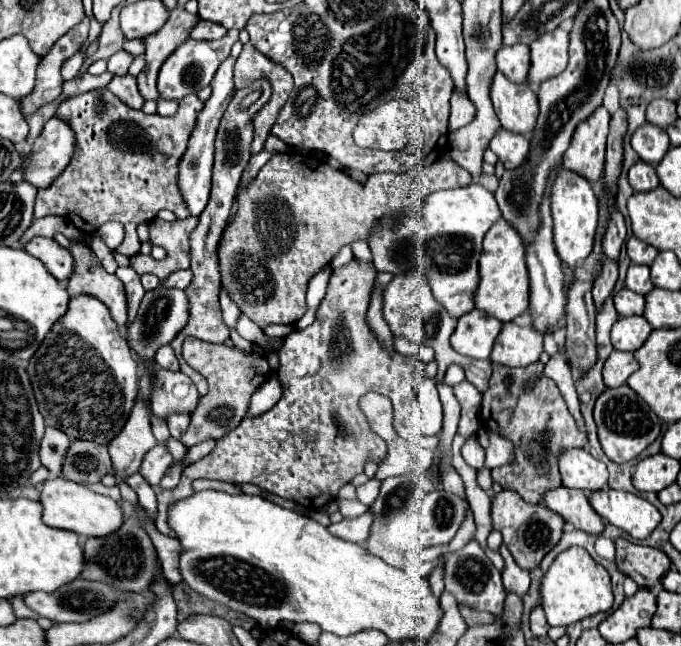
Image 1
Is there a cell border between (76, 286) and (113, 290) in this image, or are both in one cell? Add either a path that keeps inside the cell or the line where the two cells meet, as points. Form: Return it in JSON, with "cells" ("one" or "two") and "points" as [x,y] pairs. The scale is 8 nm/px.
{"cells":"one","points":[[93,287]]}

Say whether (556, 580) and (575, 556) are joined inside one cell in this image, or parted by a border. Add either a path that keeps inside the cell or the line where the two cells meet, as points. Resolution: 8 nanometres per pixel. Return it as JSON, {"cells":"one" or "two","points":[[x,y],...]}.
{"cells":"one","points":[[563,570]]}

